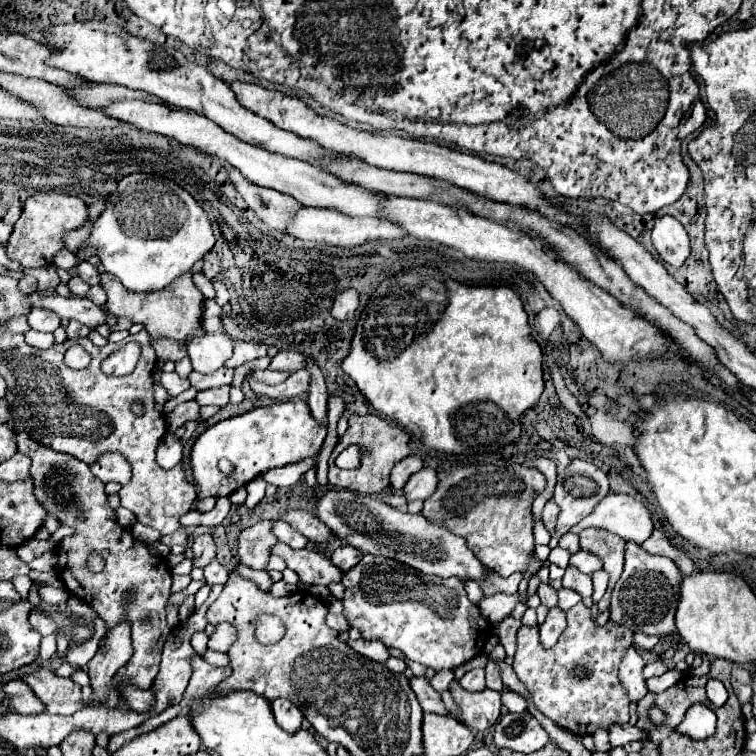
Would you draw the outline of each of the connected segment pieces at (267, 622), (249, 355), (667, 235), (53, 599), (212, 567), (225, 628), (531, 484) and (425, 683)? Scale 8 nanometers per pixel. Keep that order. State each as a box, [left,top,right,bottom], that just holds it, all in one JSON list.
[[255,614,285,644],[225,340,267,368],[651,216,691,268],[39,586,67,605],[205,558,227,584],[209,624,235,652],[423,464,545,578],[409,676,445,714]]

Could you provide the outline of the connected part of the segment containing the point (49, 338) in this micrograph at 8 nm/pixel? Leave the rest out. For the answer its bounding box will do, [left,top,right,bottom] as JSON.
[25,329,55,350]

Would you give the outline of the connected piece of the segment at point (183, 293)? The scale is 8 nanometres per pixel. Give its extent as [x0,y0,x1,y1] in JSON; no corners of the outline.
[99,272,203,340]

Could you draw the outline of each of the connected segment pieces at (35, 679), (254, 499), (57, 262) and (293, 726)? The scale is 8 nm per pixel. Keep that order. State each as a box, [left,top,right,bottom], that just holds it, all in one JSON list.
[[23,668,83,714],[245,476,267,510],[53,248,77,270],[271,698,303,734]]

